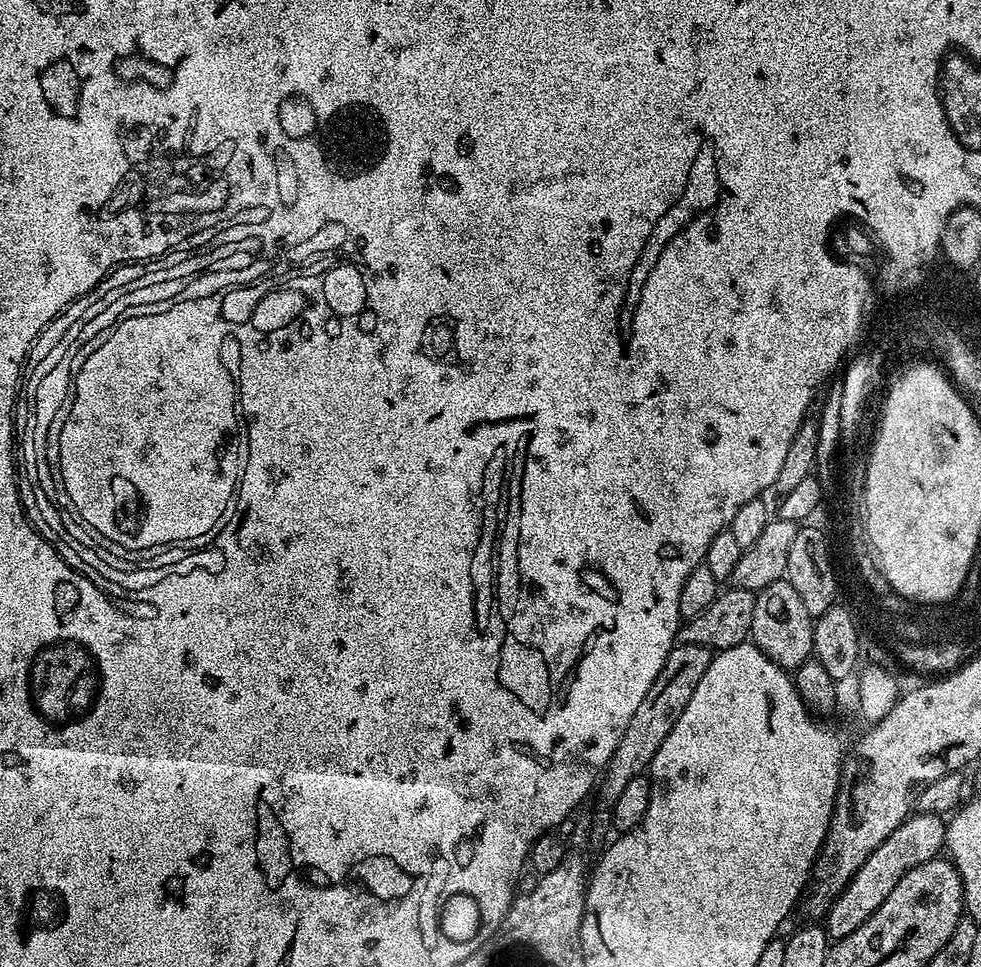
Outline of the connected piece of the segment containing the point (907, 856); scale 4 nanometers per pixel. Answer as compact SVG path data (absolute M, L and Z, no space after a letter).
M935 812L912 814L907 820L903 820L898 830L894 830L894 834L890 834L890 838L886 838L886 842L882 842L882 846L878 846L878 850L874 850L874 854L870 854L866 862L862 862L858 874L852 876L842 894L833 900L826 917L826 931L829 937L838 941L853 933L878 910L904 874L920 863L928 863L939 857L946 848L945 827L945 821Z

